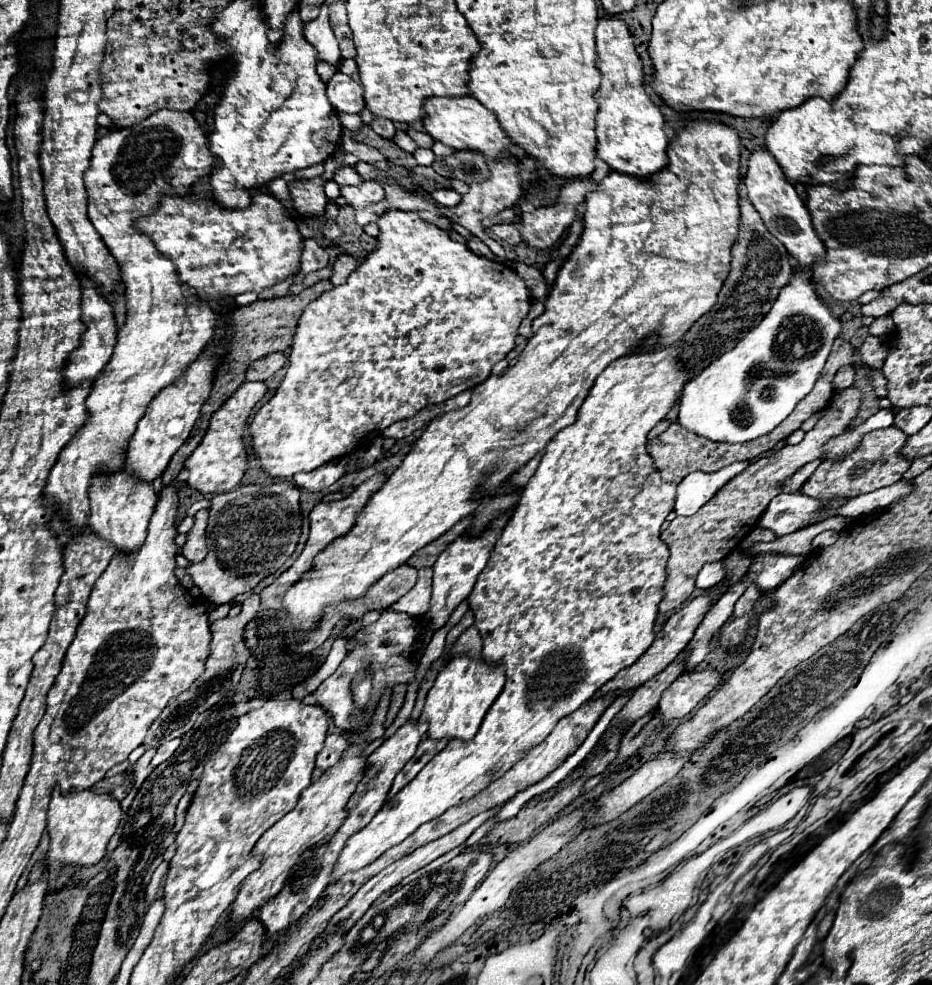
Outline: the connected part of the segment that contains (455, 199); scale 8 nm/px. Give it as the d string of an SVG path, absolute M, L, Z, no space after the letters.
M439 188L439 190L431 192L431 198L433 198L435 202L443 204L443 206L455 206L455 204L459 204L459 200L461 200L461 196L459 196L457 192L451 192L451 190L447 190L447 188Z

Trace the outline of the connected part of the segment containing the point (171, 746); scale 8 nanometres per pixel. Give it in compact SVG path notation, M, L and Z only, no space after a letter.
M179 738L161 744L161 748L157 748L157 752L155 752L153 760L151 760L151 768L157 768L161 762L165 762L165 760L167 760L175 750L177 750L177 746L179 746Z

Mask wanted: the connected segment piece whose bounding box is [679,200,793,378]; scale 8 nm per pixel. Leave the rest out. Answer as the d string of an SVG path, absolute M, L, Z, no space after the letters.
M739 200L741 220L739 220L739 238L731 248L731 272L723 282L717 304L701 316L689 332L679 340L679 360L691 378L701 374L713 360L731 350L747 332L751 332L763 316L771 310L773 298L793 276L791 256L785 252L785 246L769 234L761 216L749 200Z

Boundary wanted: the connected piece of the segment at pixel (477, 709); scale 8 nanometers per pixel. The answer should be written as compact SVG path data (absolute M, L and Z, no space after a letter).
M469 656L453 658L447 668L443 668L425 698L425 708L419 716L419 722L427 722L427 738L431 740L471 740L489 710L489 704L497 698L505 684L505 674L501 666L489 668L483 660L473 660Z

